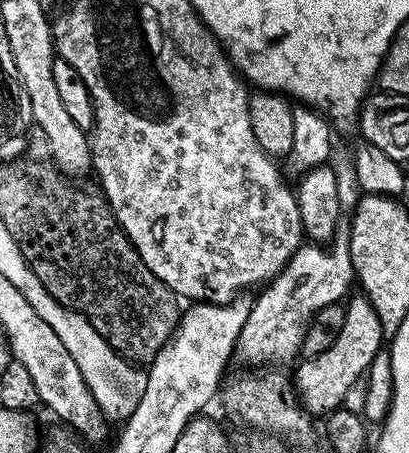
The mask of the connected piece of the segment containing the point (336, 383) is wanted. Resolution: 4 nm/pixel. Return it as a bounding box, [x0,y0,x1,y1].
[293,293,385,417]

